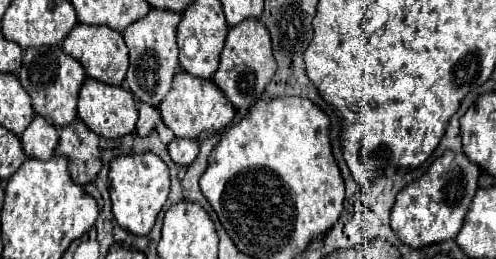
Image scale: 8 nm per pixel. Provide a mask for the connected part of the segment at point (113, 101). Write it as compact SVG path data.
M88 78L84 82L84 86L80 88L78 116L98 136L104 136L104 138L122 138L122 136L132 134L136 130L138 110L136 110L136 100L134 100L134 96L132 96L132 92L128 88L112 86L112 84Z

